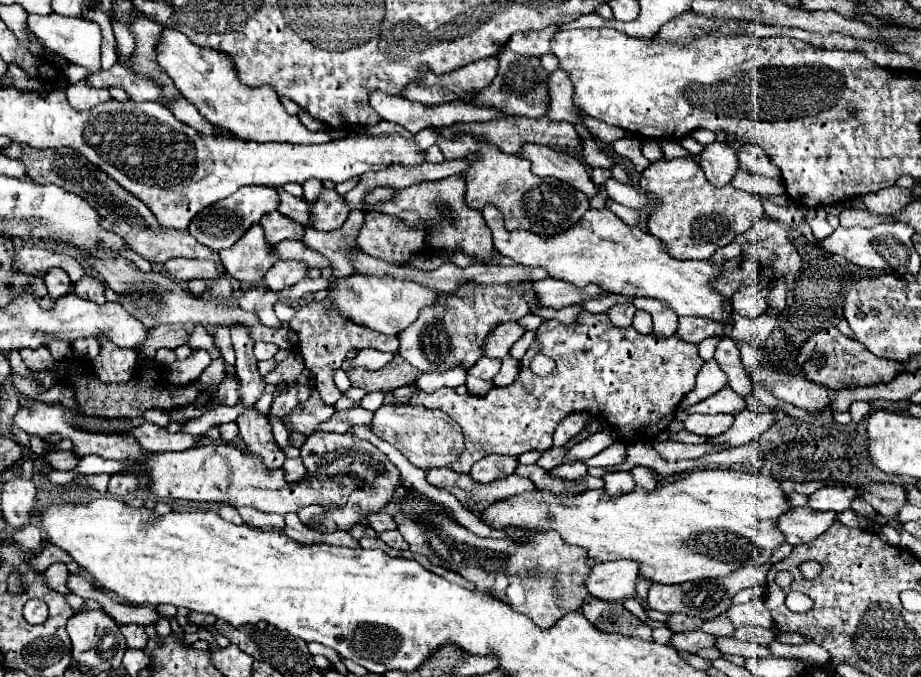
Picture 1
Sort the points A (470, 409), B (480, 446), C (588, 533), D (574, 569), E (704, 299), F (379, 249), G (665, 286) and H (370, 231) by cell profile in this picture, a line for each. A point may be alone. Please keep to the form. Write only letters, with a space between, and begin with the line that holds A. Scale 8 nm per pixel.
A B
C
D
E G
F H

